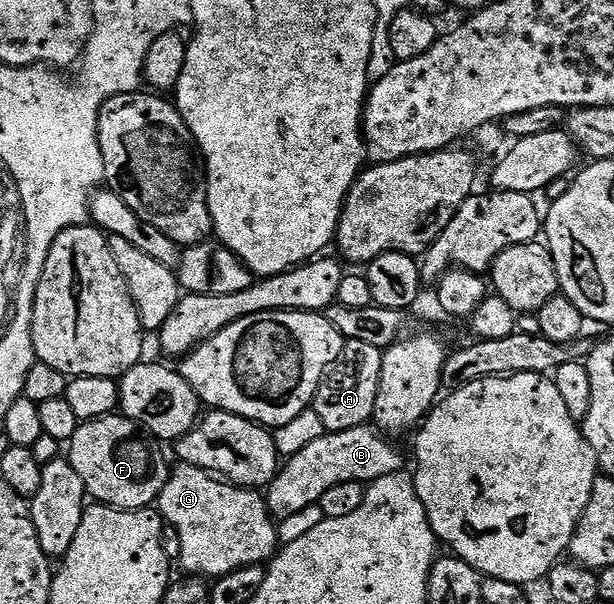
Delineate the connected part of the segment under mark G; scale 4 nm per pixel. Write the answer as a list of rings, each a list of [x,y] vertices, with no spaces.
[[[180,465],[169,474],[166,485],[162,489],[158,500],[158,510],[167,526],[172,527],[176,530],[176,539],[180,542],[180,563],[182,566],[188,570],[187,574],[192,577],[207,577],[209,580],[215,581],[222,578],[226,573],[231,571],[237,571],[243,567],[259,567],[261,565],[267,564],[271,560],[272,556],[276,554],[278,550],[278,540],[277,540],[277,520],[274,518],[271,511],[268,510],[268,505],[265,496],[261,494],[259,490],[249,489],[246,487],[238,487],[234,483],[227,481],[221,481],[217,476],[198,469],[197,467],[190,467],[187,465]]]

